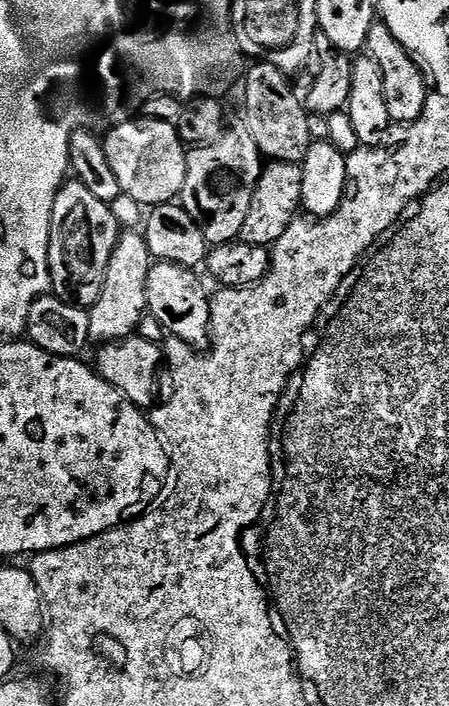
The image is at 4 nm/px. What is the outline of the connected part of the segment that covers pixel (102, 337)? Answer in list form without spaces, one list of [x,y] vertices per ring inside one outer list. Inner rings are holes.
[[[121,231],[118,242],[114,246],[114,254],[110,254],[110,266],[106,266],[102,294],[98,294],[98,302],[94,302],[88,312],[89,341],[96,343],[97,340],[97,345],[100,346],[115,344],[128,339],[139,329],[141,318],[148,312],[146,278],[150,274],[153,263],[148,243],[144,241],[143,231]]]

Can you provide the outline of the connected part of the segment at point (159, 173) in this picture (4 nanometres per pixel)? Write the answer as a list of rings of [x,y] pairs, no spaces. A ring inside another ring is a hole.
[[[139,119],[117,123],[112,126],[117,128],[110,129],[108,136],[103,137],[110,170],[114,170],[118,178],[121,193],[136,199],[141,206],[171,204],[179,197],[186,182],[186,145],[180,141],[175,124]]]

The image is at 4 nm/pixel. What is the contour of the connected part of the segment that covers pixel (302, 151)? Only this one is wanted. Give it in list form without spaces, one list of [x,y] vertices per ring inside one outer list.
[[[267,62],[256,65],[243,77],[244,80],[244,120],[243,127],[250,130],[250,138],[258,145],[265,161],[290,162],[303,165],[310,146],[314,143],[310,136],[307,118],[309,111],[304,107],[301,97],[292,93],[288,85],[289,73]]]

